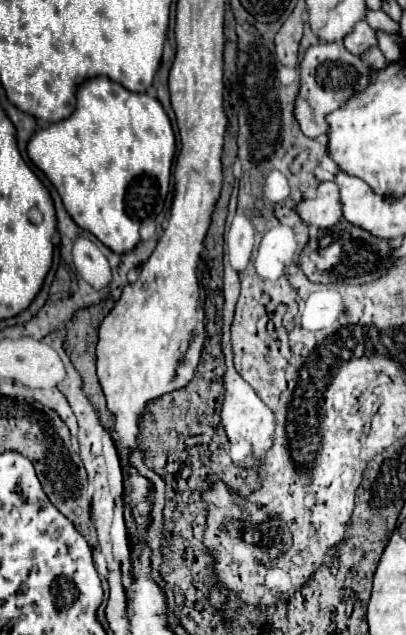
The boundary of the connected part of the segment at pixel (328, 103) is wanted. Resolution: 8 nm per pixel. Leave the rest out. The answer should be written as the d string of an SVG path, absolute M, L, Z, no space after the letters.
M342 42L310 46L304 52L304 60L300 64L300 92L294 102L294 118L300 124L304 136L316 138L320 134L326 134L326 116L336 108L342 108L356 90L362 90L370 82L372 70L374 68L364 64L358 56L352 56Z

